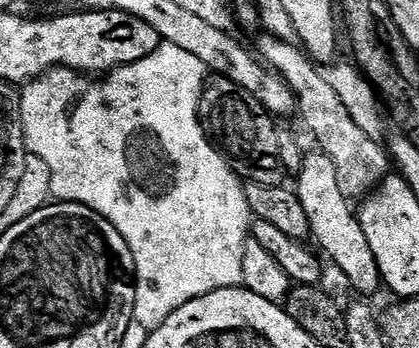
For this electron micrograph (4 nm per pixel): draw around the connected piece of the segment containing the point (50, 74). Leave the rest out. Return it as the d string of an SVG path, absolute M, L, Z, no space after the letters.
M162 42L155 52L148 54L148 58L140 58L140 62L132 62L125 68L115 68L101 78L91 78L89 75L73 72L71 68L51 68L44 75L29 81L20 92L26 146L29 155L44 158L48 170L52 170L51 197L58 202L87 204L92 210L108 218L108 222L112 222L112 226L116 226L120 234L124 234L124 242L128 242L136 266L134 324L146 328L145 330L159 328L167 318L176 314L176 310L180 310L180 306L204 294L225 288L237 288L242 282L243 252L252 232L252 215L245 198L243 181L238 179L231 161L215 147L198 120L198 103L202 86L207 79L208 69L204 62L200 62L200 58L196 58L196 54L188 54L188 50L180 50L180 46Z

